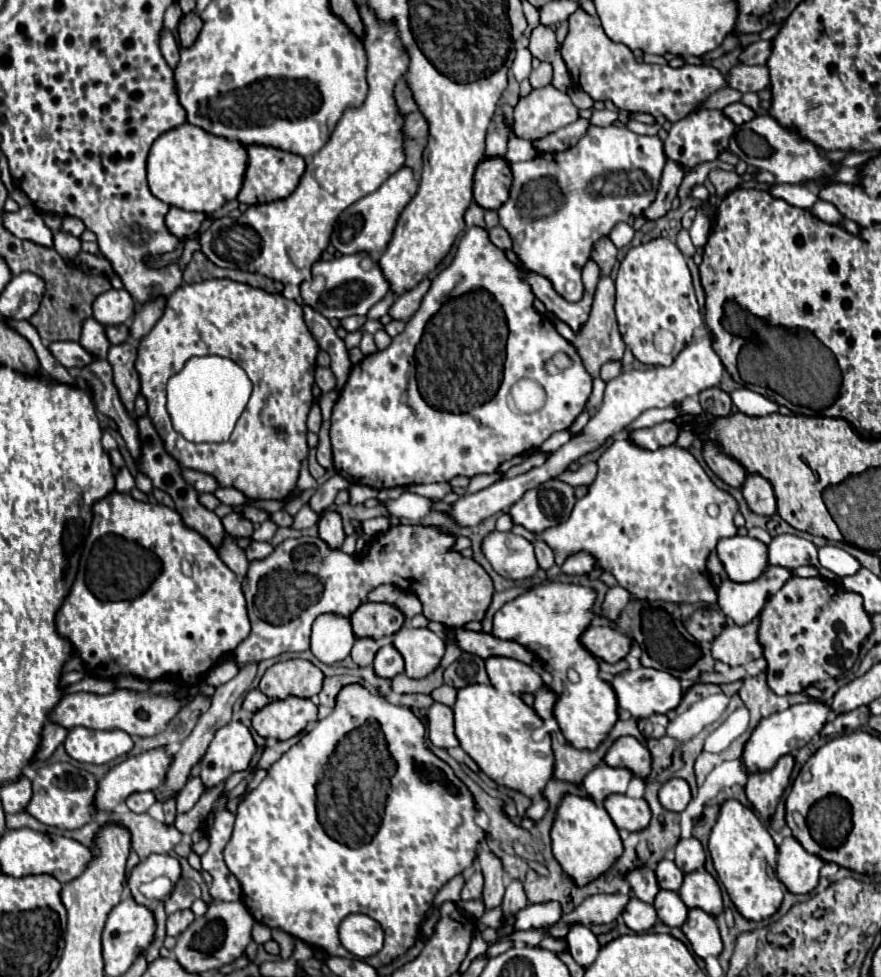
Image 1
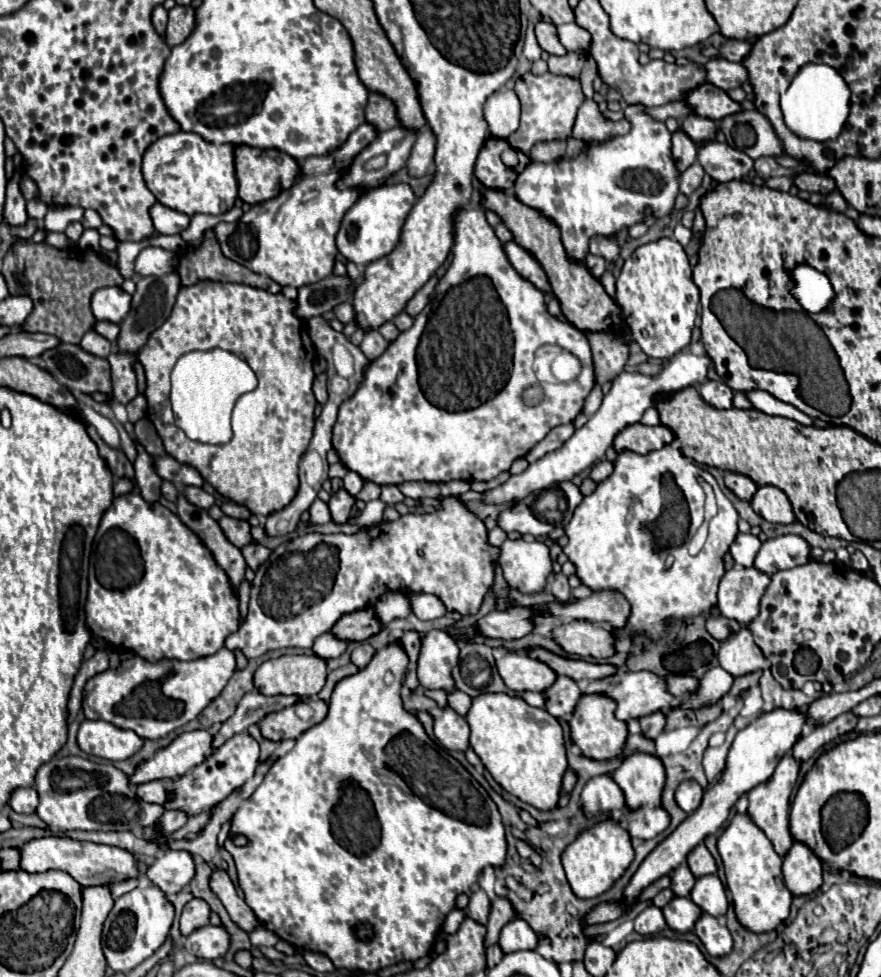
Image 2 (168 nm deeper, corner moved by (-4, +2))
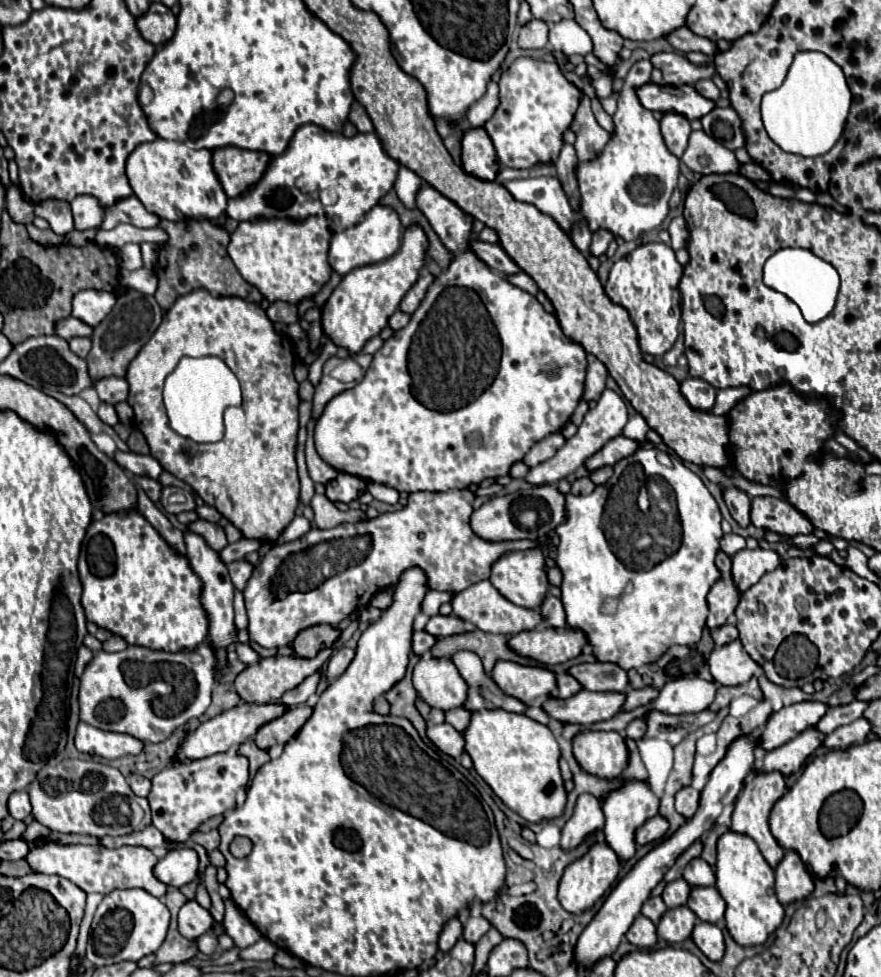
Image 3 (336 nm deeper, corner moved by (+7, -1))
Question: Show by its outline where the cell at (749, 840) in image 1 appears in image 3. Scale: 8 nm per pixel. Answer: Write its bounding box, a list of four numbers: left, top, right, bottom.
[715,831,785,947]

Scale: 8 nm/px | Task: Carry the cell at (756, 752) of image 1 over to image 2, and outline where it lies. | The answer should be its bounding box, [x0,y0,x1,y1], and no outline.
[624,708,806,906]

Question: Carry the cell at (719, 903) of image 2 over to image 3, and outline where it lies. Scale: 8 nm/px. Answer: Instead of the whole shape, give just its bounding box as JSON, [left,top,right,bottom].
[687,887,725,923]

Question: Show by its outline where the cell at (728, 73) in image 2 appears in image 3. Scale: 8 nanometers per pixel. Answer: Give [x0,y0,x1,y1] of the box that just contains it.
[651,53,715,87]

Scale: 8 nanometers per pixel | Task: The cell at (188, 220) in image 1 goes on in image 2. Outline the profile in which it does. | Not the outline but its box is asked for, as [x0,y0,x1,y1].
[150,204,190,234]

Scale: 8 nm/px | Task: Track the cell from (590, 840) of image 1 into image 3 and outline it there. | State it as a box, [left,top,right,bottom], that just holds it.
[559,843,619,915]

